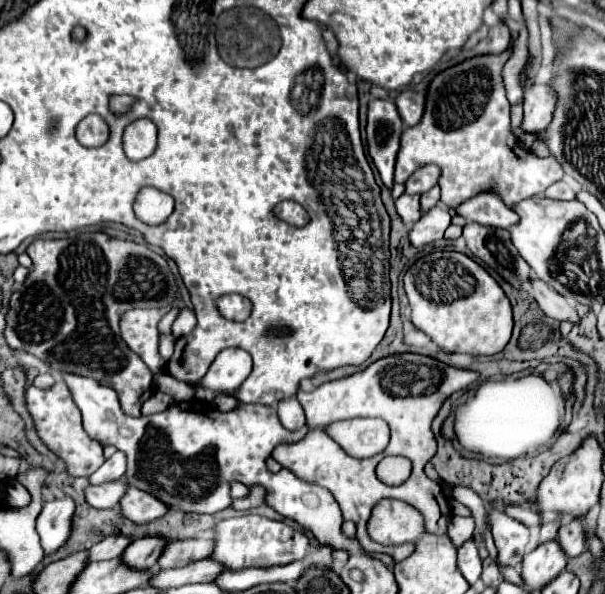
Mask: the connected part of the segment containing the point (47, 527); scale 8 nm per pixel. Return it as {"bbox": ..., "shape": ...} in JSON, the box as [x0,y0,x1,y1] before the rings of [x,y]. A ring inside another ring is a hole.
{"bbox":[37,497,75,555],"shape":[[[71,497],[55,499],[43,505],[43,511],[37,519],[37,533],[41,537],[41,547],[45,555],[61,549],[73,533],[73,515],[75,503]]]}

